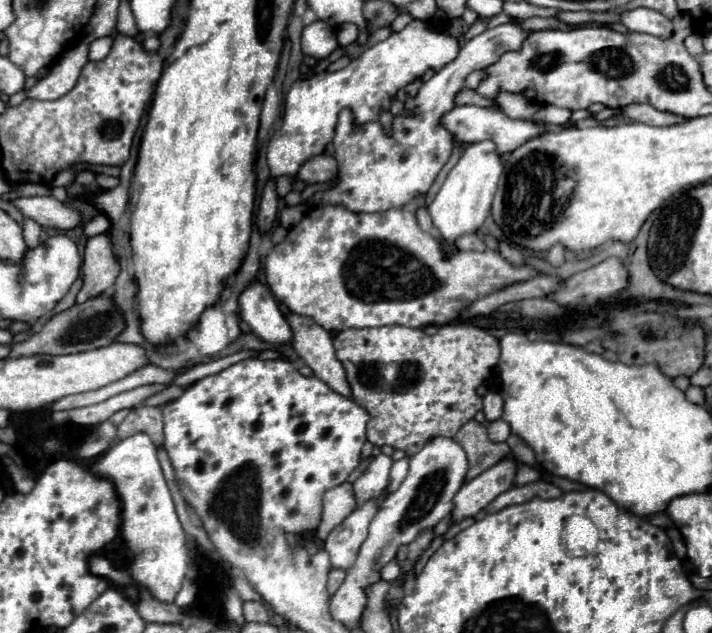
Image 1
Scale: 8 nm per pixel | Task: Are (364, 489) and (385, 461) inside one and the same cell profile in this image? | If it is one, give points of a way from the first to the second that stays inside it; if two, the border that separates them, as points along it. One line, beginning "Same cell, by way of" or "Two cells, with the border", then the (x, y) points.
Same cell, by way of (370, 484)

